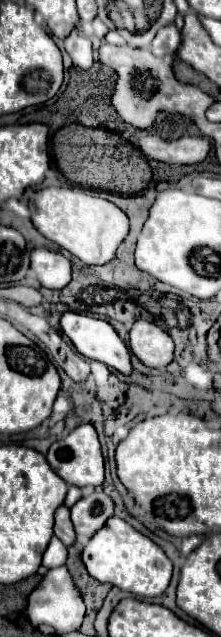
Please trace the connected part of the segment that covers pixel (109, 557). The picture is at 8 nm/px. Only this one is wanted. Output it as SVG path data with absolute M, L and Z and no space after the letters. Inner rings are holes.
M110 517L102 531L94 533L82 551L82 561L88 573L100 583L116 585L138 597L160 597L172 577L172 561L164 555L164 551L120 517Z

